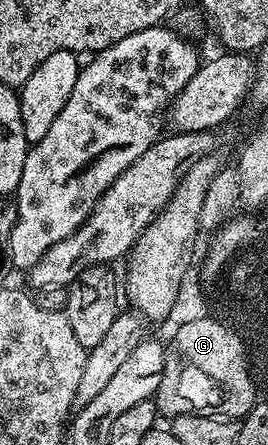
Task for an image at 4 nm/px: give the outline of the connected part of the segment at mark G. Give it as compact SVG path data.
M207 317L182 325L170 336L164 353L162 381L154 396L156 410L165 420L183 415L214 415L228 411L225 418L240 421L240 411L251 403L252 393L245 375L244 358L235 336L224 331L223 322Z

